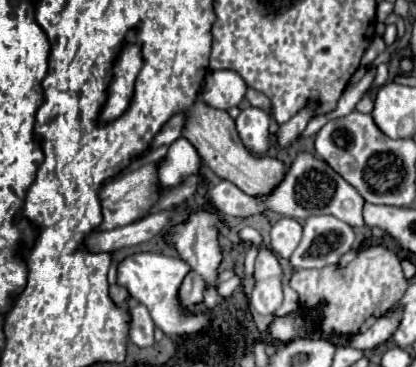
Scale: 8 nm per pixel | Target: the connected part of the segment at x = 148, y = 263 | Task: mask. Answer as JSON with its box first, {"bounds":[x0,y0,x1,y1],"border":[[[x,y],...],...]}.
{"bounds":[117,252,221,338],"border":[[[137,252],[127,256],[121,264],[119,264],[119,276],[117,282],[121,286],[125,286],[129,290],[129,294],[139,300],[141,304],[147,306],[153,322],[157,328],[161,328],[165,332],[165,336],[169,338],[181,338],[181,336],[195,336],[201,332],[209,330],[209,320],[211,320],[211,310],[217,308],[217,304],[221,302],[217,286],[211,284],[205,288],[203,292],[203,300],[195,306],[183,306],[179,302],[179,284],[183,282],[183,278],[187,276],[187,272],[191,272],[189,264],[179,260],[179,258],[171,258],[159,252]]]}

